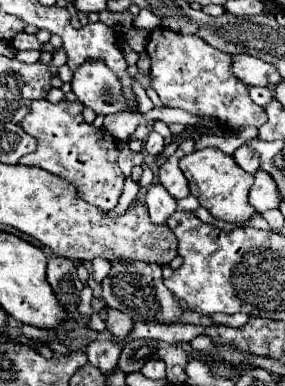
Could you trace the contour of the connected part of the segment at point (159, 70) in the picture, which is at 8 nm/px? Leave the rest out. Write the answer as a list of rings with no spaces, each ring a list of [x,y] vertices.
[[[170,29],[152,31],[150,41],[146,45],[146,51],[148,51],[150,61],[152,61],[150,81],[152,81],[154,91],[162,99],[164,107],[184,109],[196,117],[212,117],[220,123],[220,127],[224,127],[230,133],[238,131],[240,127],[262,127],[266,123],[266,119],[268,119],[266,111],[250,99],[246,85],[230,73],[230,55],[228,53],[222,53],[222,51],[210,47],[206,41],[202,41],[196,35],[178,35]]]

